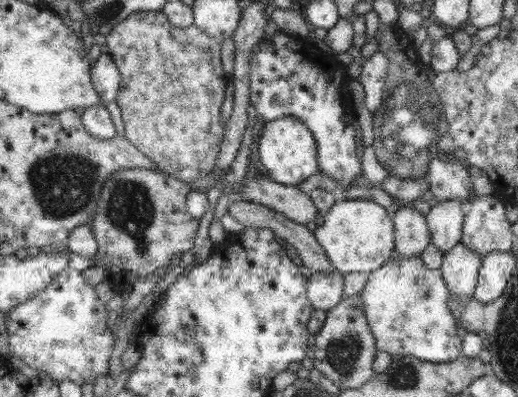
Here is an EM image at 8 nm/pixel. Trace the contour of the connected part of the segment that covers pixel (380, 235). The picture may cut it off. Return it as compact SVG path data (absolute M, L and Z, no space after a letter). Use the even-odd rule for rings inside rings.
M345 199L334 203L330 210L320 217L313 235L324 249L332 268L344 274L372 272L394 254L392 212L369 199Z

